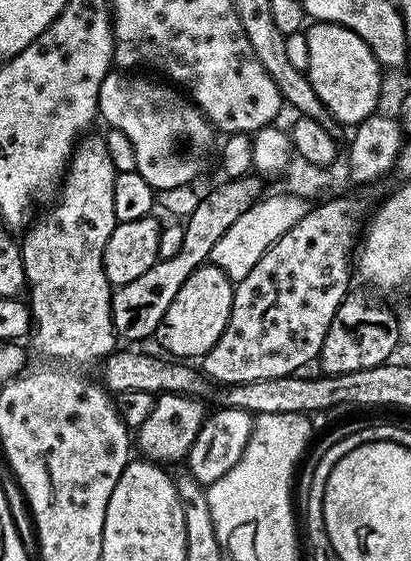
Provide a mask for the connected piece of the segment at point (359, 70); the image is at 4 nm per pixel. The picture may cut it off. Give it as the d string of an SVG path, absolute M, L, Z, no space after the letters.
M314 21L305 30L305 35L308 39L306 78L312 83L316 95L320 95L326 110L338 120L339 126L355 127L366 117L374 115L379 108L378 96L382 93L384 73L368 43L364 43L356 31L348 31L348 27L327 21Z

